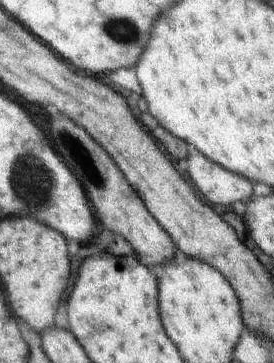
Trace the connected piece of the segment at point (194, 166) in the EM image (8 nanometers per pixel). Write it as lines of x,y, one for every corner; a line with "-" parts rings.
191,149
187,161
188,174
198,190
206,196
206,200
232,206
235,202
248,203
252,199
252,184
244,176
214,164
196,150

